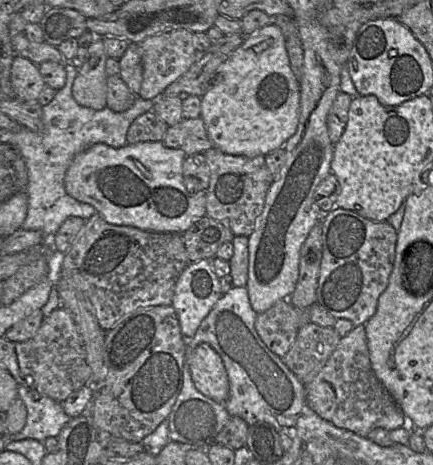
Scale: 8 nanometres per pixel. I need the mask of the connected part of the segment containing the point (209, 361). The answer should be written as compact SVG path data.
M201 343L188 354L187 362L196 389L225 406L229 380L219 354L209 344Z

